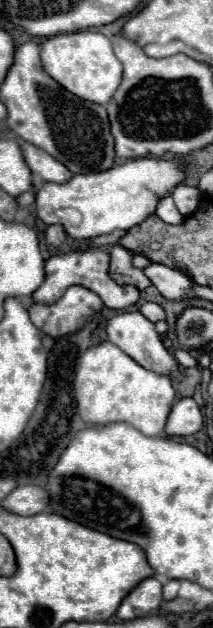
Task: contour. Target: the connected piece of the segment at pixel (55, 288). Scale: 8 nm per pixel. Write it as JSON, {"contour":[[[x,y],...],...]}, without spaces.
{"contour":[[[86,248],[86,250],[72,250],[66,254],[56,254],[46,260],[46,280],[44,284],[32,294],[34,302],[52,304],[56,302],[66,288],[70,286],[84,286],[92,292],[96,292],[102,302],[110,310],[126,310],[134,306],[140,300],[140,290],[136,286],[122,286],[110,276],[110,254],[104,248]]]}

